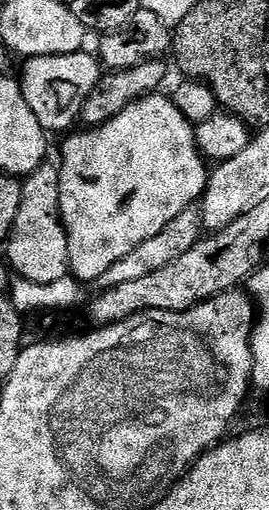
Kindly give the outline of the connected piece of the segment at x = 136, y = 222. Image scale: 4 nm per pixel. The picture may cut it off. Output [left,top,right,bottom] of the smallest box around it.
[58,92,208,283]

